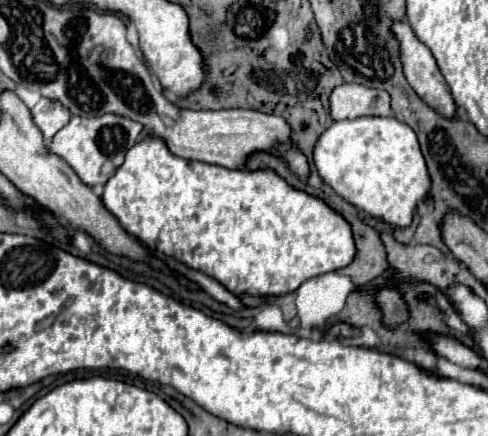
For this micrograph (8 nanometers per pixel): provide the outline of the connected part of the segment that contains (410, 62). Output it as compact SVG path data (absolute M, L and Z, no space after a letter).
M408 22L394 24L392 30L394 30L394 34L398 36L398 40L400 40L400 44L402 44L402 64L404 64L404 76L406 76L408 84L410 84L410 86L414 88L414 92L416 92L430 108L434 108L440 116L444 116L444 118L448 118L448 120L458 118L458 114L456 114L456 104L454 104L452 92L450 92L450 86L446 84L446 80L444 80L444 76L442 76L442 72L440 72L440 68L438 68L438 64L436 64L432 52L426 48L426 44L422 44L422 42L416 38L416 34L414 34L414 30L410 28Z

